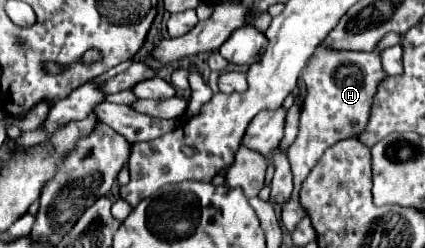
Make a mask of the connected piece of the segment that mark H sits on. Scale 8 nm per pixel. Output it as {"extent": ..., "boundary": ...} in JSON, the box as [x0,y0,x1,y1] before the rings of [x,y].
{"extent":[283,33,401,231],"boundary":[[[389,33],[385,35],[379,45],[369,51],[335,51],[325,45],[319,45],[319,49],[313,53],[309,63],[303,69],[303,79],[307,83],[307,97],[301,109],[301,123],[299,123],[299,133],[297,139],[291,143],[287,151],[287,159],[291,161],[291,173],[293,173],[293,195],[283,207],[283,225],[287,231],[293,231],[295,225],[307,217],[303,213],[303,207],[299,205],[299,189],[305,177],[309,175],[311,167],[317,165],[325,149],[335,145],[341,139],[347,137],[357,137],[363,131],[363,125],[367,125],[367,117],[371,113],[373,105],[373,95],[377,91],[377,85],[383,81],[383,65],[381,65],[381,51],[397,45],[401,41],[399,35]]]}

